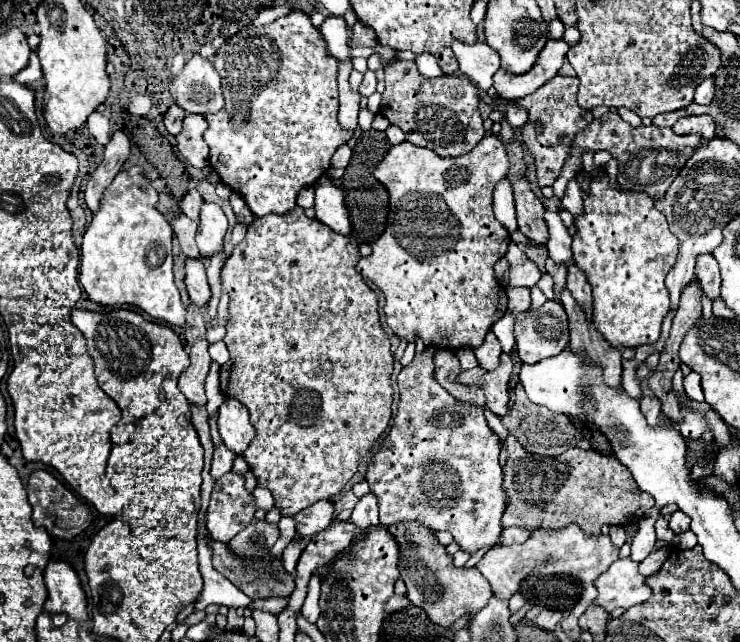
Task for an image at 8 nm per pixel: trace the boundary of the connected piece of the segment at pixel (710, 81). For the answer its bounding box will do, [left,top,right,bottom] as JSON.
[694,78,714,104]

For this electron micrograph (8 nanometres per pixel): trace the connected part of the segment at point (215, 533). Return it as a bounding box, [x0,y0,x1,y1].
[206,472,256,542]

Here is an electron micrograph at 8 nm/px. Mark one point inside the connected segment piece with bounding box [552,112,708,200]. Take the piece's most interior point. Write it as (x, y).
(651, 156)

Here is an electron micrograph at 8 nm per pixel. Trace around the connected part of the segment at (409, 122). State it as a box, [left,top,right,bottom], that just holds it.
[380,60,484,158]

